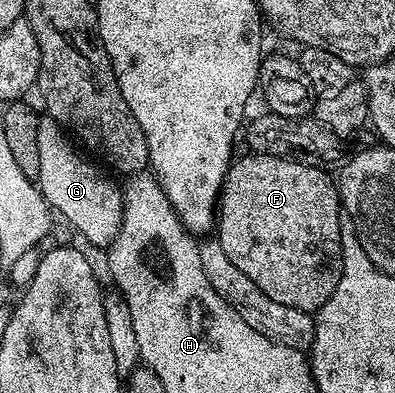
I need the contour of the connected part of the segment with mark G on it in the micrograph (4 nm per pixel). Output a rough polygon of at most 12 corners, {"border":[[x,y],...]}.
{"border":[[54,118],[38,123],[40,193],[107,247],[122,189]]}

